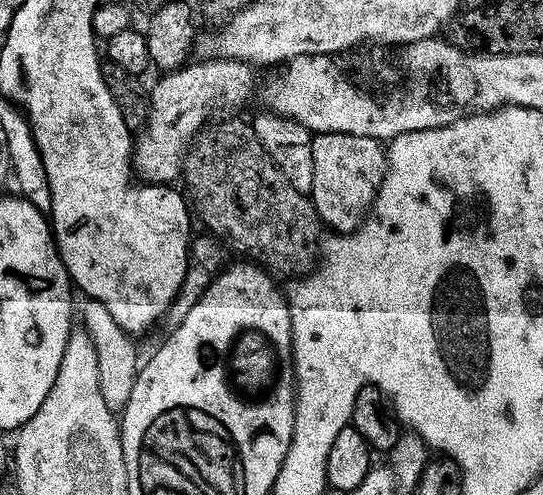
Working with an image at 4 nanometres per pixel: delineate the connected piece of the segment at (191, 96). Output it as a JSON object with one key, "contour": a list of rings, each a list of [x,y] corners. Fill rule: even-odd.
{"contour":[[[212,58],[195,63],[195,66],[188,64],[163,73],[162,79],[149,87],[150,111],[132,146],[132,170],[143,183],[177,183],[182,172],[182,160],[194,137],[217,115],[214,113],[221,106],[234,106],[238,98],[246,98],[254,90],[256,70],[247,61]]]}

